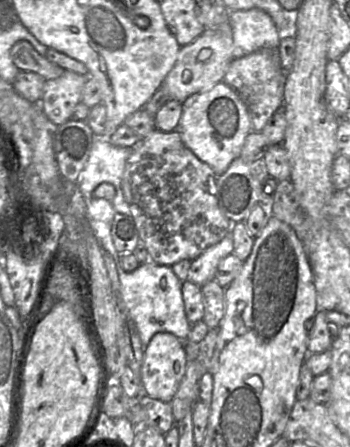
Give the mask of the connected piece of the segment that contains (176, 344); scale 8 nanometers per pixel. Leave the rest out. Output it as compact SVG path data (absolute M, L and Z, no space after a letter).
M168 332L154 334L144 347L141 365L143 393L170 403L185 374L186 365L184 341Z

